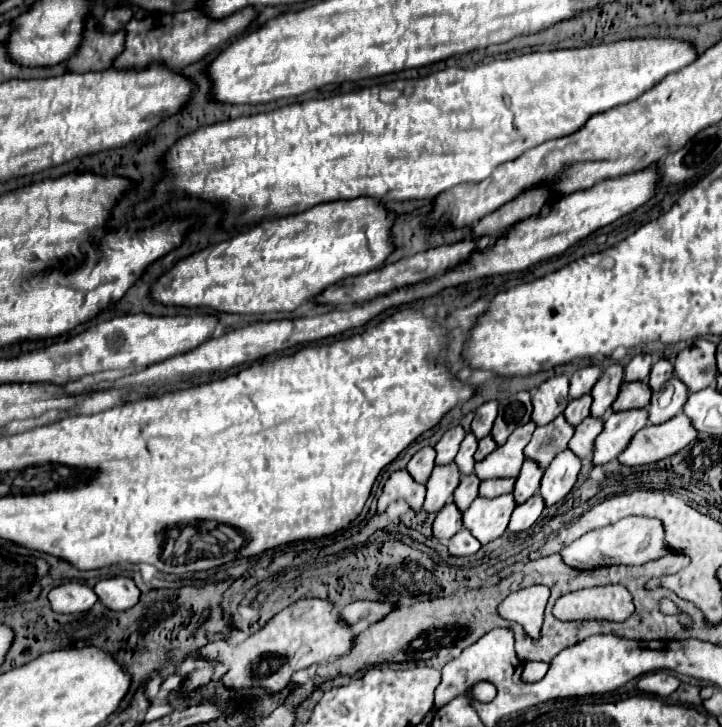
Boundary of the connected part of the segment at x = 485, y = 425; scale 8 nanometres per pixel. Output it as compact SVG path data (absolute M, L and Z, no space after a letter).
M488 401L476 409L476 417L472 421L472 433L476 435L476 439L482 439L490 433L496 415L498 415L498 401Z

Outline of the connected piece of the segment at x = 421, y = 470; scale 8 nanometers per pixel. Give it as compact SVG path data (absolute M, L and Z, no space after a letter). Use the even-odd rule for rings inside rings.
M426 445L422 447L418 453L414 453L414 457L408 461L406 469L408 473L418 481L418 483L426 483L430 473L432 473L432 467L434 467L434 457L436 457L436 451L432 445Z

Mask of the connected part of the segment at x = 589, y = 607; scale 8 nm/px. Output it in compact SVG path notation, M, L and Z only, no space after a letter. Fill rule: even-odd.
M606 585L562 595L552 613L560 621L602 619L606 615L607 620L622 623L634 613L634 603L626 587Z

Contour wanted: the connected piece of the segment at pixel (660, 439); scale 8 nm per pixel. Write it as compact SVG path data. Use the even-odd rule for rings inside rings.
M680 413L676 419L660 425L646 425L640 429L632 443L618 455L618 461L634 467L634 465L648 465L666 457L676 455L690 443L696 443L698 431L690 423L690 419Z

